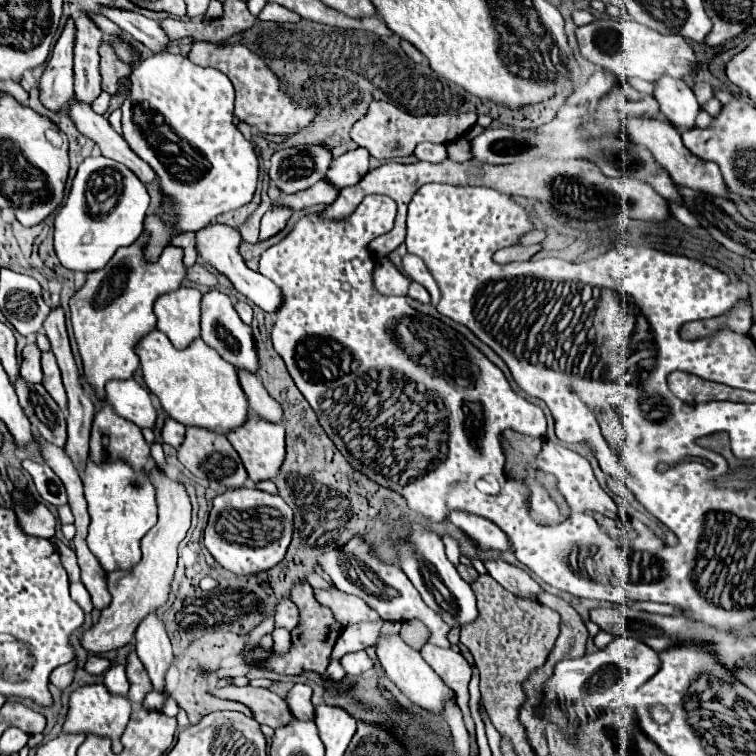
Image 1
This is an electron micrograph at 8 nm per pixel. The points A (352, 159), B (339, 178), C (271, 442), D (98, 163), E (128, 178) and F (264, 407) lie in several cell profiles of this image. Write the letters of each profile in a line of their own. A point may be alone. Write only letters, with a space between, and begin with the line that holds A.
A B
C
D E
F

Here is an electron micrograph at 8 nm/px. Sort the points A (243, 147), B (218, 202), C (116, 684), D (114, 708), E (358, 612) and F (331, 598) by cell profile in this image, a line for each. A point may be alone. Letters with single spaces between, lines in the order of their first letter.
A B
C
D
E F

